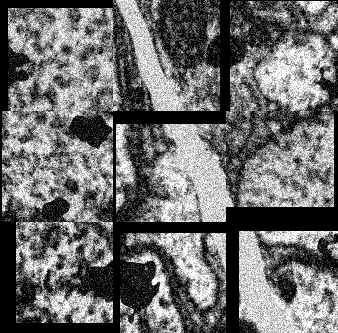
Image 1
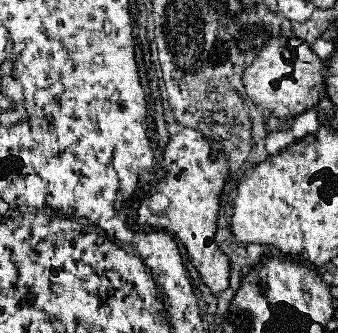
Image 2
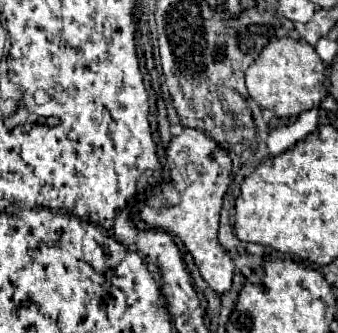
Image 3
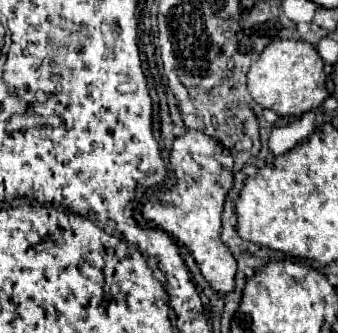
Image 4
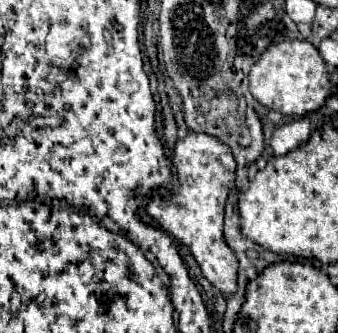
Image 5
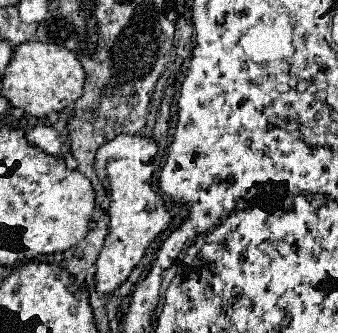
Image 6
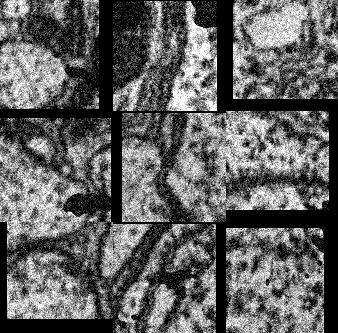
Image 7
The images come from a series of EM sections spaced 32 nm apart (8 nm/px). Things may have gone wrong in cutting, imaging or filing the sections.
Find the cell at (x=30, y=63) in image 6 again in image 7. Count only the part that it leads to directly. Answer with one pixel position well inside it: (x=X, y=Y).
(x=23, y=77)

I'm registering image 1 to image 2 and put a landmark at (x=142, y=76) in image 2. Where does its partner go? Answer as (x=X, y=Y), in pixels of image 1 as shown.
(x=125, y=80)

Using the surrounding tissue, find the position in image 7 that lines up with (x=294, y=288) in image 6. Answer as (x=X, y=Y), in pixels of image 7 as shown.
(x=280, y=293)

